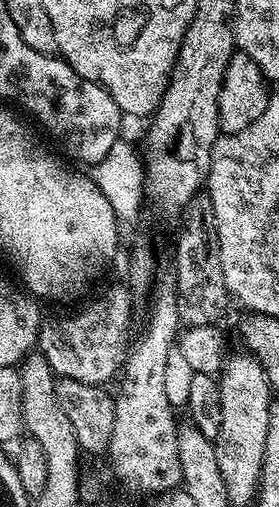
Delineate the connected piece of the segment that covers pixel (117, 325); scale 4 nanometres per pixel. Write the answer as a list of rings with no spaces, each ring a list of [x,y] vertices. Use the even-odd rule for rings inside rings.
[[[123,283],[112,284],[97,300],[77,310],[73,316],[61,320],[45,319],[40,326],[38,351],[50,362],[57,377],[74,378],[74,382],[107,385],[108,379],[117,375],[126,348],[124,334],[132,314],[134,297]],[[121,351],[121,352],[120,352]]]

